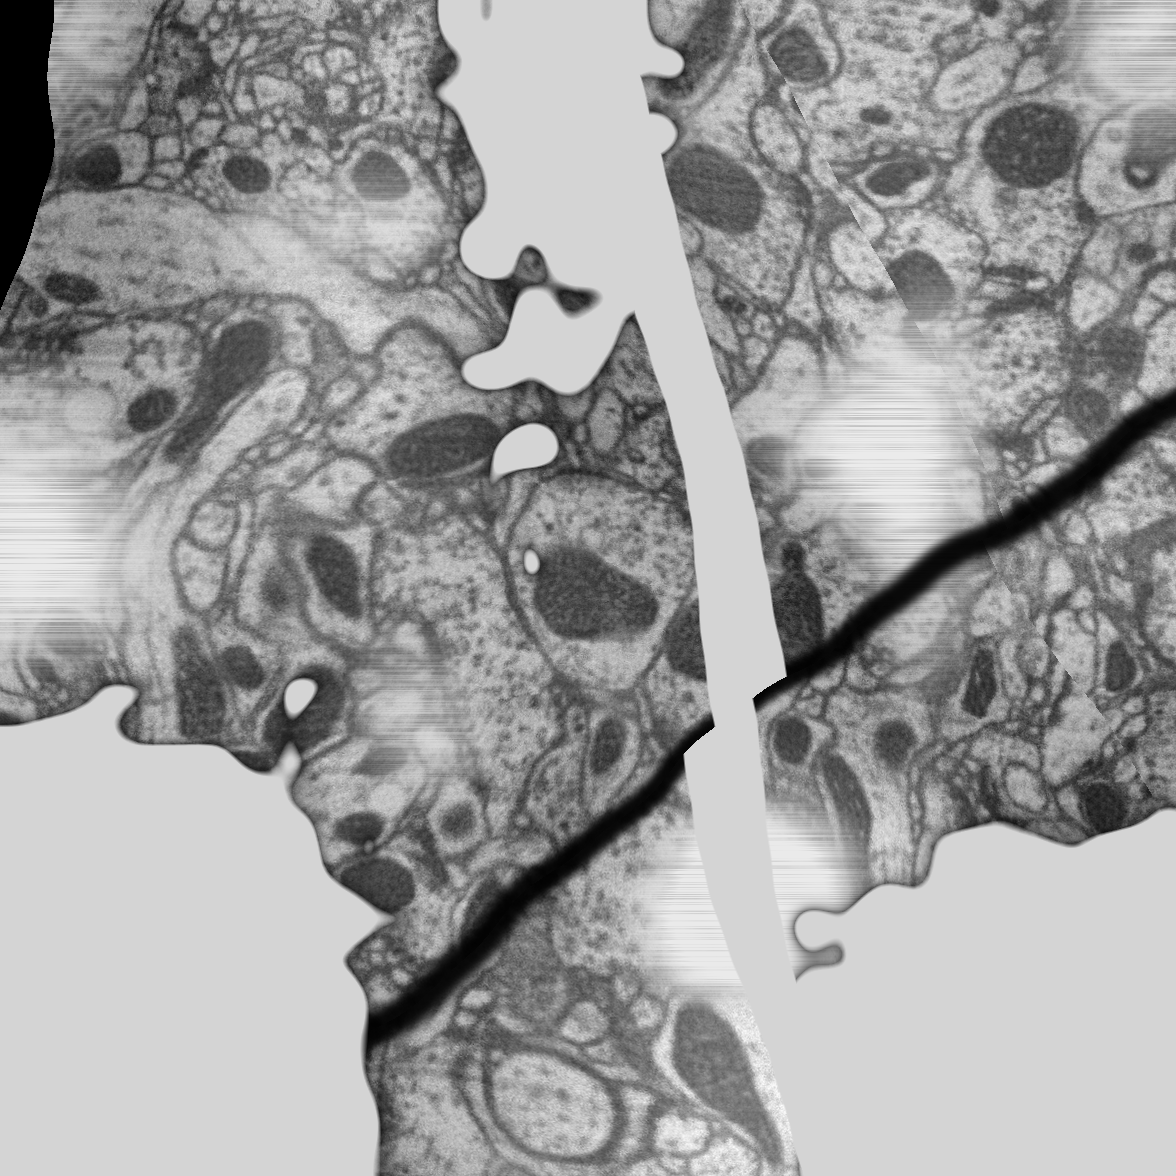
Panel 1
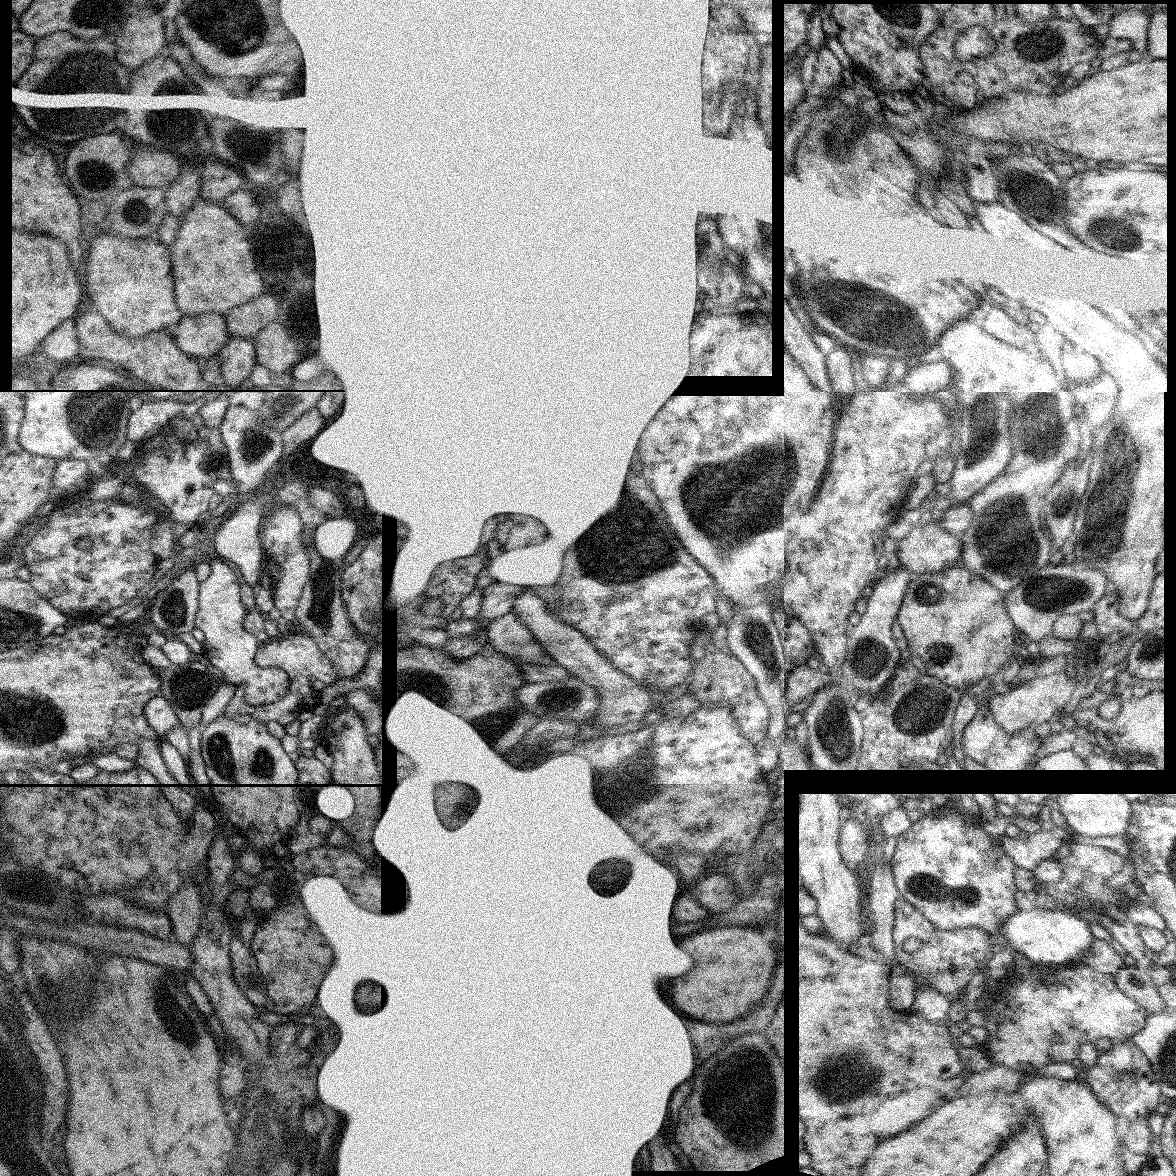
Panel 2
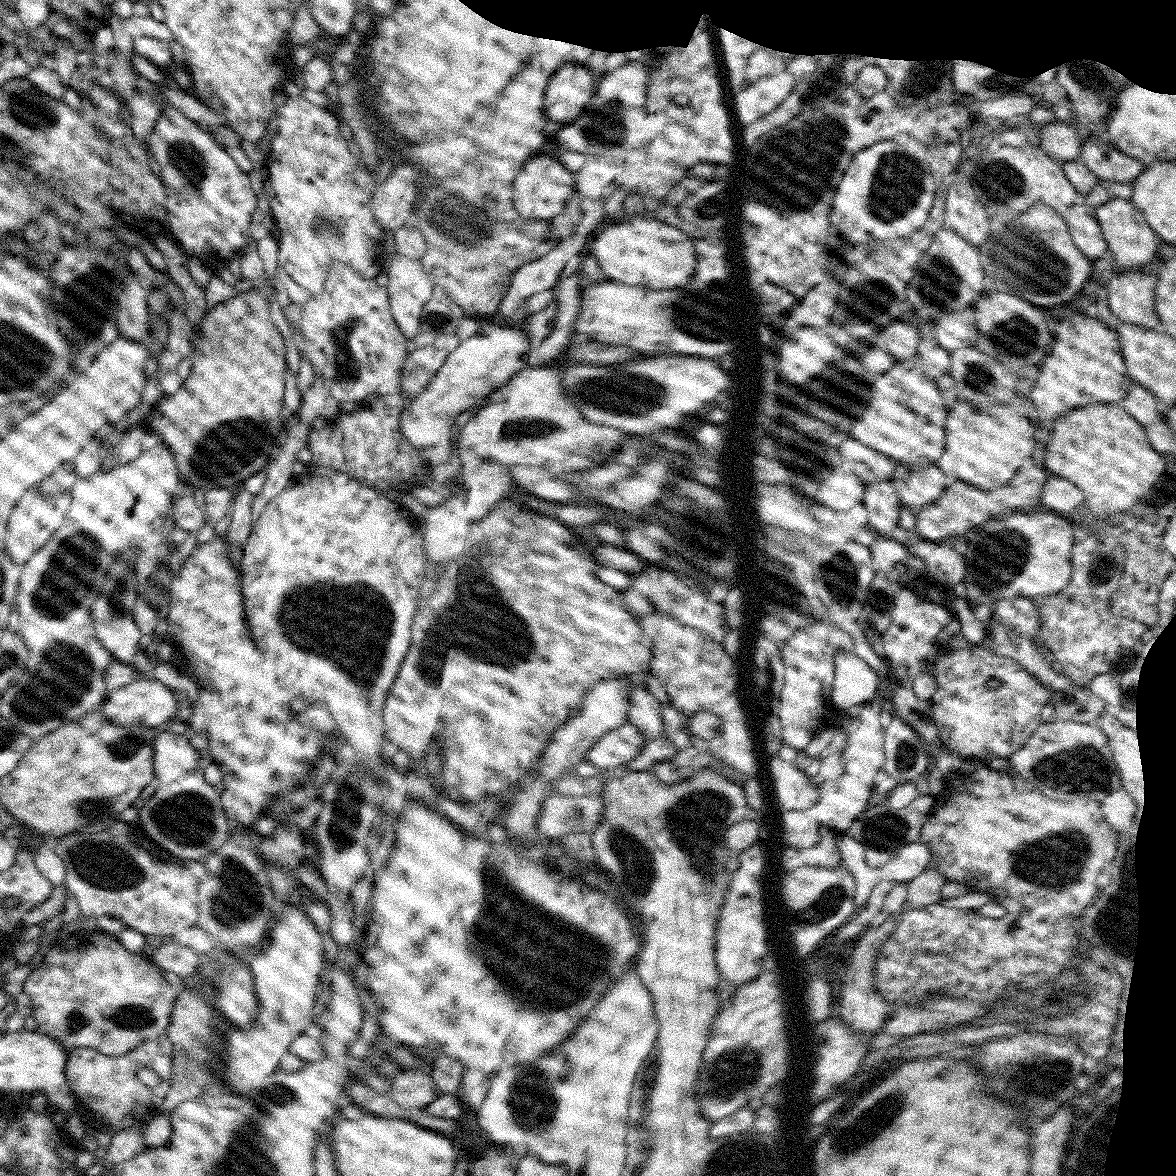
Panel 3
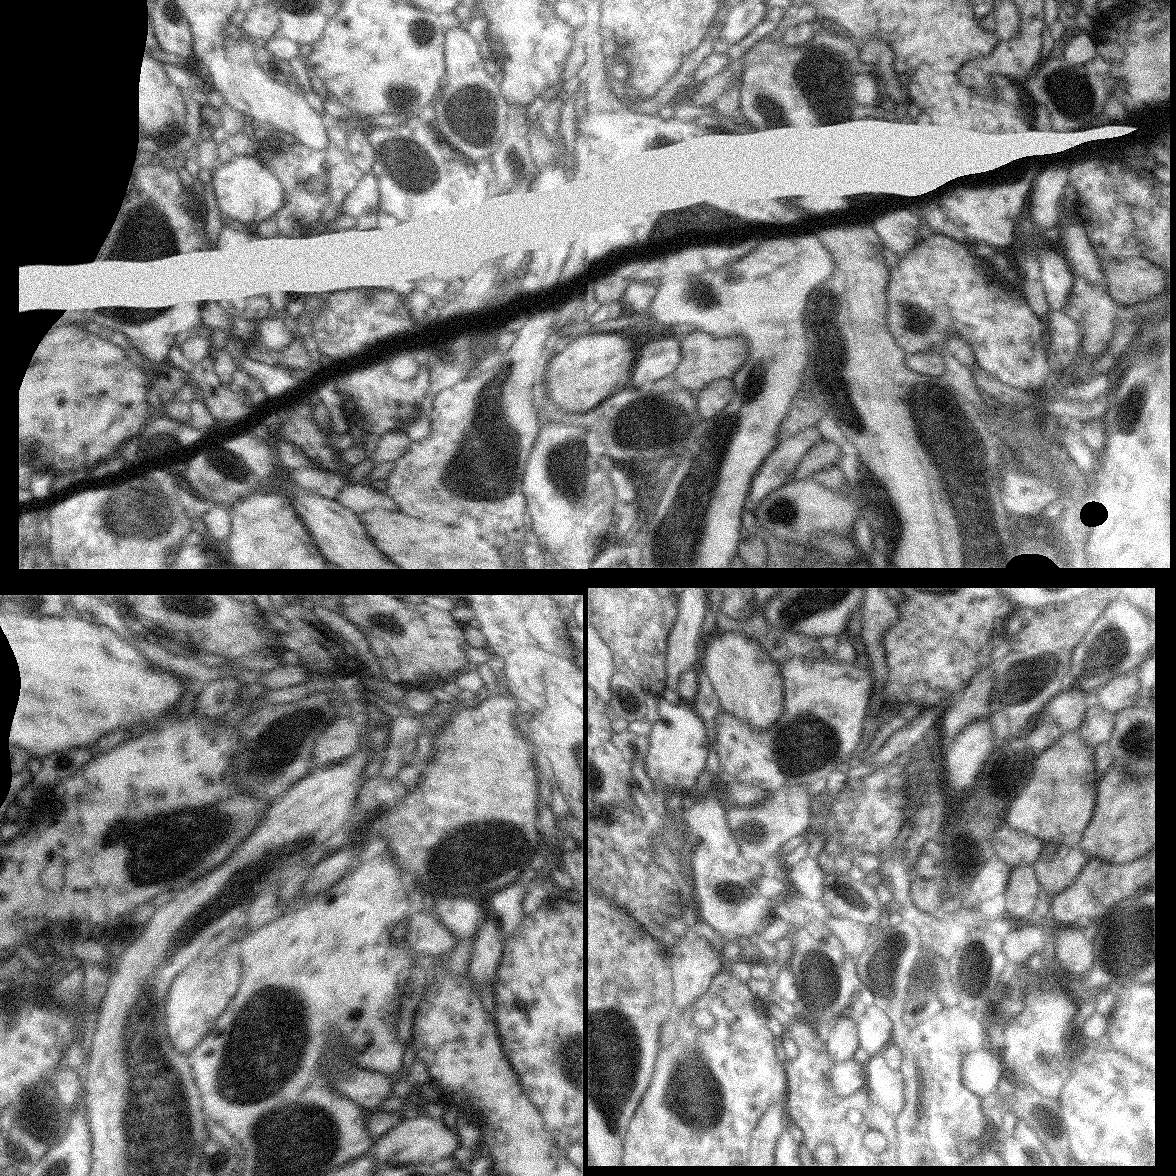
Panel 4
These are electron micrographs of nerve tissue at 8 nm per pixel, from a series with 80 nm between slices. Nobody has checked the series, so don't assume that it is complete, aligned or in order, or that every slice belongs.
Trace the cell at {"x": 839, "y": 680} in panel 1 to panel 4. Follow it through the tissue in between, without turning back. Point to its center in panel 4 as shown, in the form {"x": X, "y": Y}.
{"x": 742, "y": 20}

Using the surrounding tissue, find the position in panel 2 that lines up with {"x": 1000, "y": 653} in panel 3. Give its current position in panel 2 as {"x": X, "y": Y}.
{"x": 80, "y": 513}

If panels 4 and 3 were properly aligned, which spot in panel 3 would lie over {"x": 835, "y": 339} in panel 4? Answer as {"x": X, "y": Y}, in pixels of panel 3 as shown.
{"x": 650, "y": 1133}

